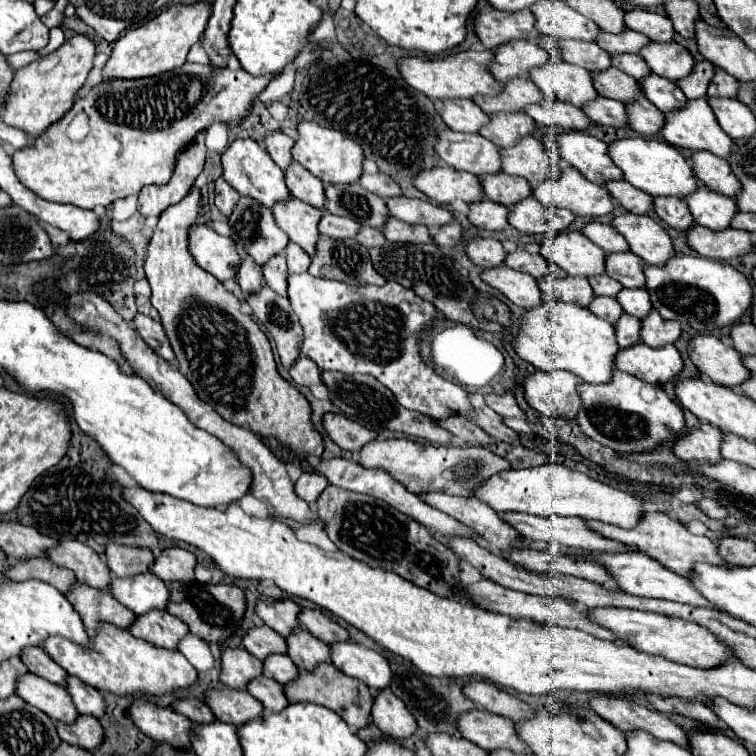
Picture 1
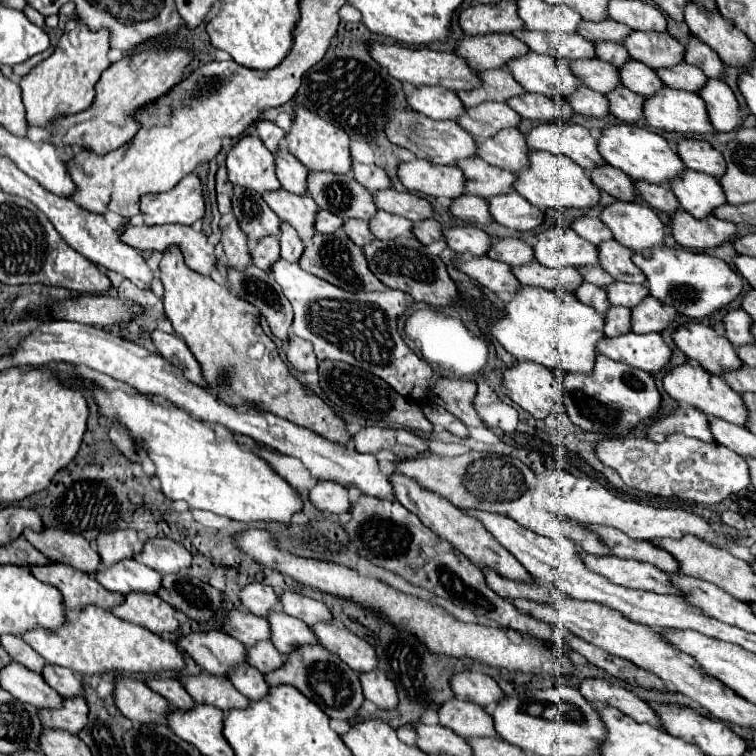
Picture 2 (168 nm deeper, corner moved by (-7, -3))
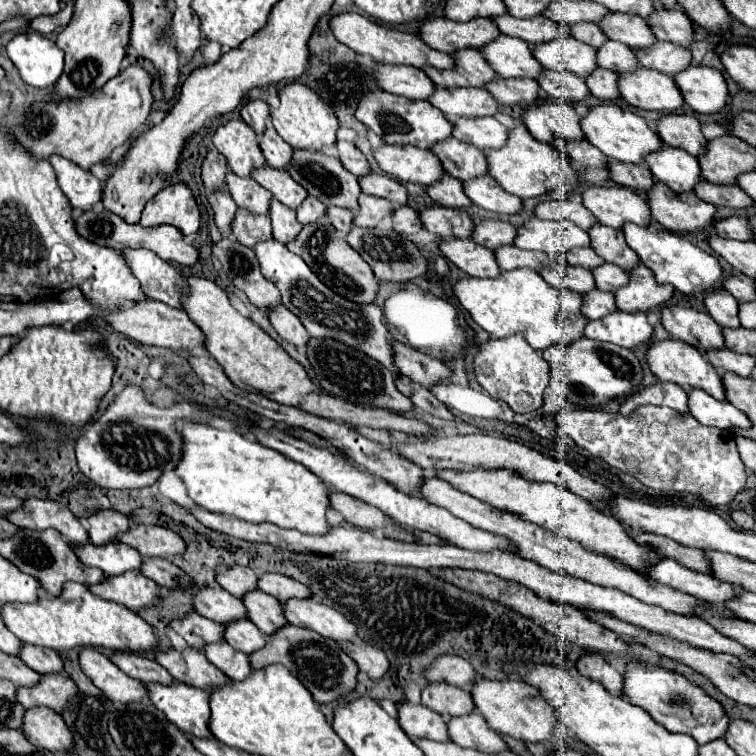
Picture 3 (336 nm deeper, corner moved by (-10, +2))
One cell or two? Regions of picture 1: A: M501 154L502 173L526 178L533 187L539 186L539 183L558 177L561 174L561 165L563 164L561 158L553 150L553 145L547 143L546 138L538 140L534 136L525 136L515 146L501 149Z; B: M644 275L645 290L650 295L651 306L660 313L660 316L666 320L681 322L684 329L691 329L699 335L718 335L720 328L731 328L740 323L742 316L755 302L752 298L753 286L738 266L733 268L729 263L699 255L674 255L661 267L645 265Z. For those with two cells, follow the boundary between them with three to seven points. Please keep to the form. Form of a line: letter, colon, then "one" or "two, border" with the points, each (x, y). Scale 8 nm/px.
A: one
B: one

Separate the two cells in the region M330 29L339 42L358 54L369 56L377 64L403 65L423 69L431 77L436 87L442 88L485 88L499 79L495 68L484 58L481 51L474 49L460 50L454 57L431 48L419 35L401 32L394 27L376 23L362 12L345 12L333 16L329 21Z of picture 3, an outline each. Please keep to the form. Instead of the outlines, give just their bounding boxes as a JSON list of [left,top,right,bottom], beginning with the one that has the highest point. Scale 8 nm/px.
[[329,12,456,71],[424,49,499,88]]

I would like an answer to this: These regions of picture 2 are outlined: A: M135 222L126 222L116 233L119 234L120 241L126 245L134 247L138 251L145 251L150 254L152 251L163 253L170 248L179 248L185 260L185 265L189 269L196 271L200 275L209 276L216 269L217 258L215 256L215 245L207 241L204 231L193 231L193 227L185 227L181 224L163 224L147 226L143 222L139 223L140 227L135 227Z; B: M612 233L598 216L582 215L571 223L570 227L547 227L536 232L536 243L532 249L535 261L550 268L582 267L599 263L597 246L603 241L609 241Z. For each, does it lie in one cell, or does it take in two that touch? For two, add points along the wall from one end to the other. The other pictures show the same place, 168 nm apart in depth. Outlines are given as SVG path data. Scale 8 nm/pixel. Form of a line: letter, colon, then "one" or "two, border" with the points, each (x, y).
A: one
B: two, border (570, 228), (583, 237), (596, 246)

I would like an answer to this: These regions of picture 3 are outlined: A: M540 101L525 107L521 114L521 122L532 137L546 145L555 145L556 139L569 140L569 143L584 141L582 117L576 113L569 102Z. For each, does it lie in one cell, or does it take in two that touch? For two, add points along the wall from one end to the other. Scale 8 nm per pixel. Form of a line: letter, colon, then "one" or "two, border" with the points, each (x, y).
A: one

